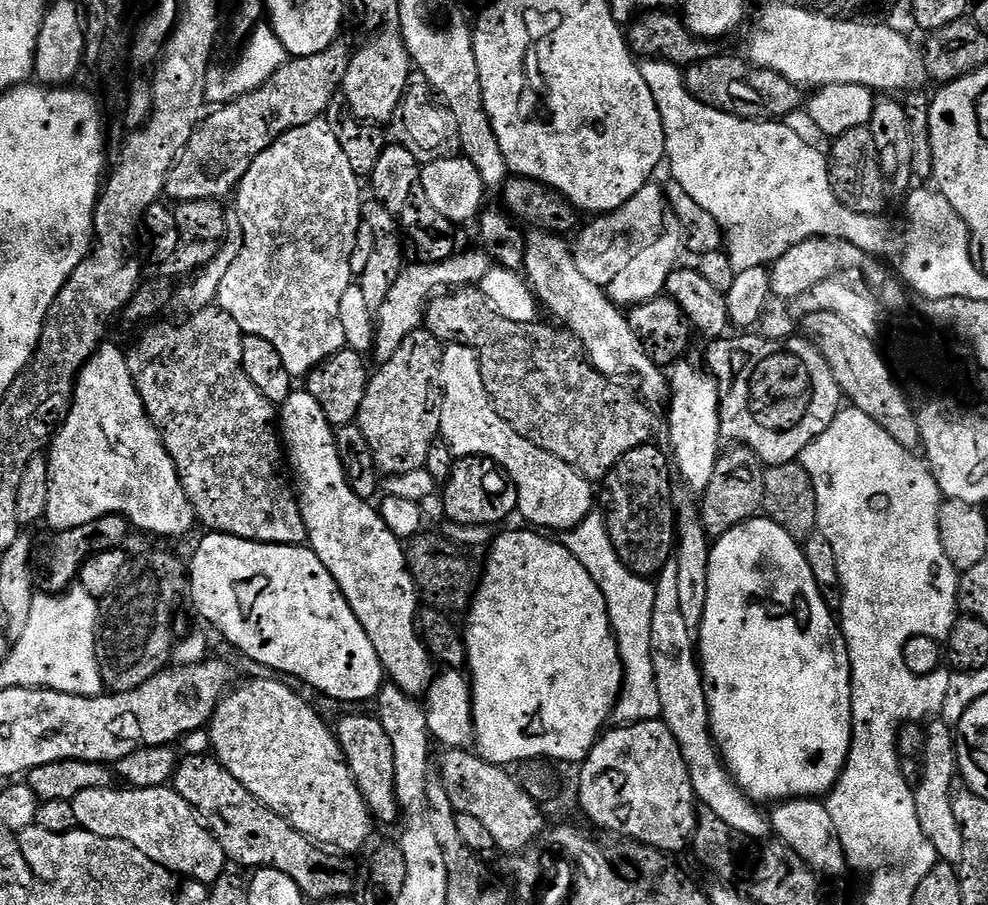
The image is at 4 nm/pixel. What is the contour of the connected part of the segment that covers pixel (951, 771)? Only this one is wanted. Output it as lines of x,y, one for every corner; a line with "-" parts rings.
941,718
933,719
927,725
924,734
924,759
922,763
924,769
920,775
920,781
914,786
918,826
922,826
922,834
926,834
930,846
934,846
937,857
943,863
953,866
959,865
964,843
960,827
952,813
952,785
958,780
956,738
953,725
947,724

